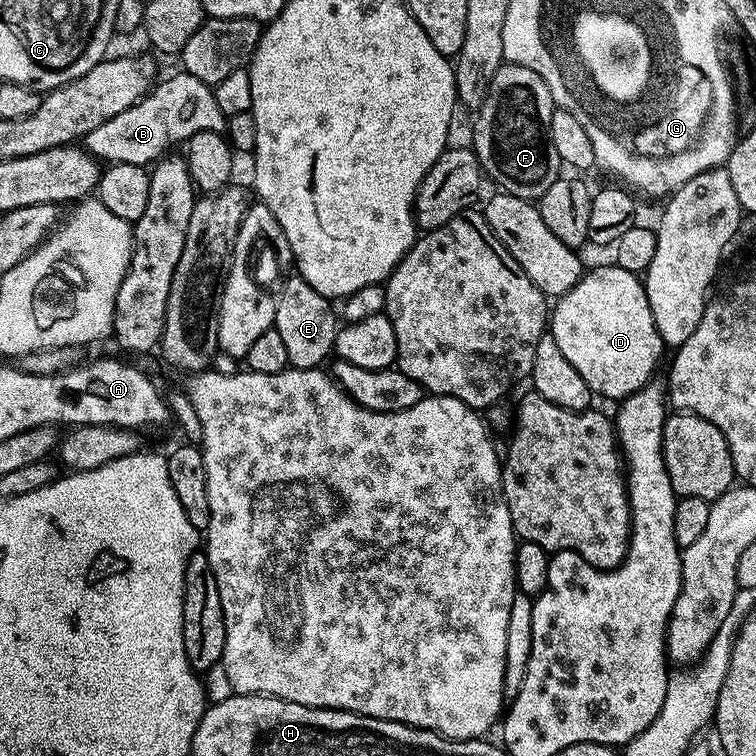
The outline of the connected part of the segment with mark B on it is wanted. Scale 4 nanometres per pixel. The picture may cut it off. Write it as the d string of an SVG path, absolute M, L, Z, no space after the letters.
M177 70L173 76L162 80L147 96L130 106L130 110L114 114L110 122L102 122L102 126L90 130L90 134L84 136L83 147L91 156L108 164L148 166L161 159L171 149L168 148L171 144L183 145L194 134L227 133L228 117L222 114L222 110L218 110L215 91L209 85L183 70Z

